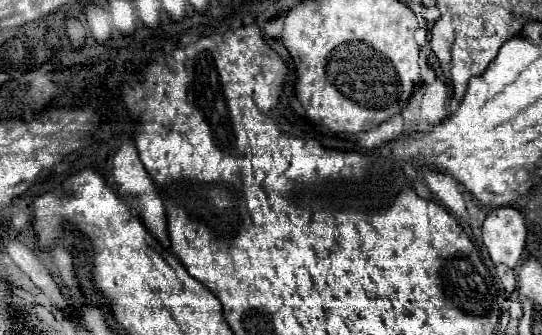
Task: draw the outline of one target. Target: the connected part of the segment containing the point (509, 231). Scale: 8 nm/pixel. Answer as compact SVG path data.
M512 206L494 208L482 224L482 236L484 236L484 246L488 248L488 254L490 254L494 264L502 262L510 268L518 266L518 262L522 258L522 248L526 242L526 224L524 224L524 218L518 210L514 210Z

